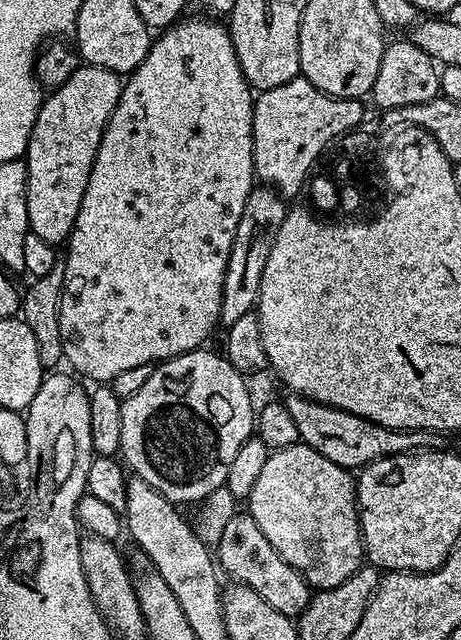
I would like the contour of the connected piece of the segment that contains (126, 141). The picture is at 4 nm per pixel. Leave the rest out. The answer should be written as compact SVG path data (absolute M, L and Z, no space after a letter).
M182 18L176 24L172 24L170 28L164 29L160 33L161 36L152 41L149 46L147 58L143 58L143 62L133 72L128 73L127 79L124 81L121 89L121 97L115 106L115 110L111 114L109 124L105 127L105 133L101 139L99 150L95 154L95 162L91 166L91 174L87 178L87 190L83 190L83 202L79 214L75 218L75 226L73 233L70 234L67 241L67 249L69 253L64 253L63 267L65 270L65 285L61 288L61 305L59 306L59 330L63 334L63 357L64 363L78 377L84 378L86 381L97 380L93 382L111 382L119 374L123 374L123 370L131 370L134 366L143 366L144 364L152 364L154 366L161 363L162 360L170 360L176 356L182 356L188 352L193 352L196 348L202 347L206 342L205 339L213 332L213 327L218 327L221 319L221 295L223 294L223 274L227 270L227 258L231 258L231 242L235 242L235 226L239 226L239 218L243 215L243 205L247 202L247 194L251 194L251 190L255 186L255 177L253 175L253 102L255 99L254 89L249 87L247 78L243 74L243 70L239 66L239 58L235 54L235 46L233 39L229 37L228 27L224 23L218 22L213 18L201 18L205 20L188 20Z

